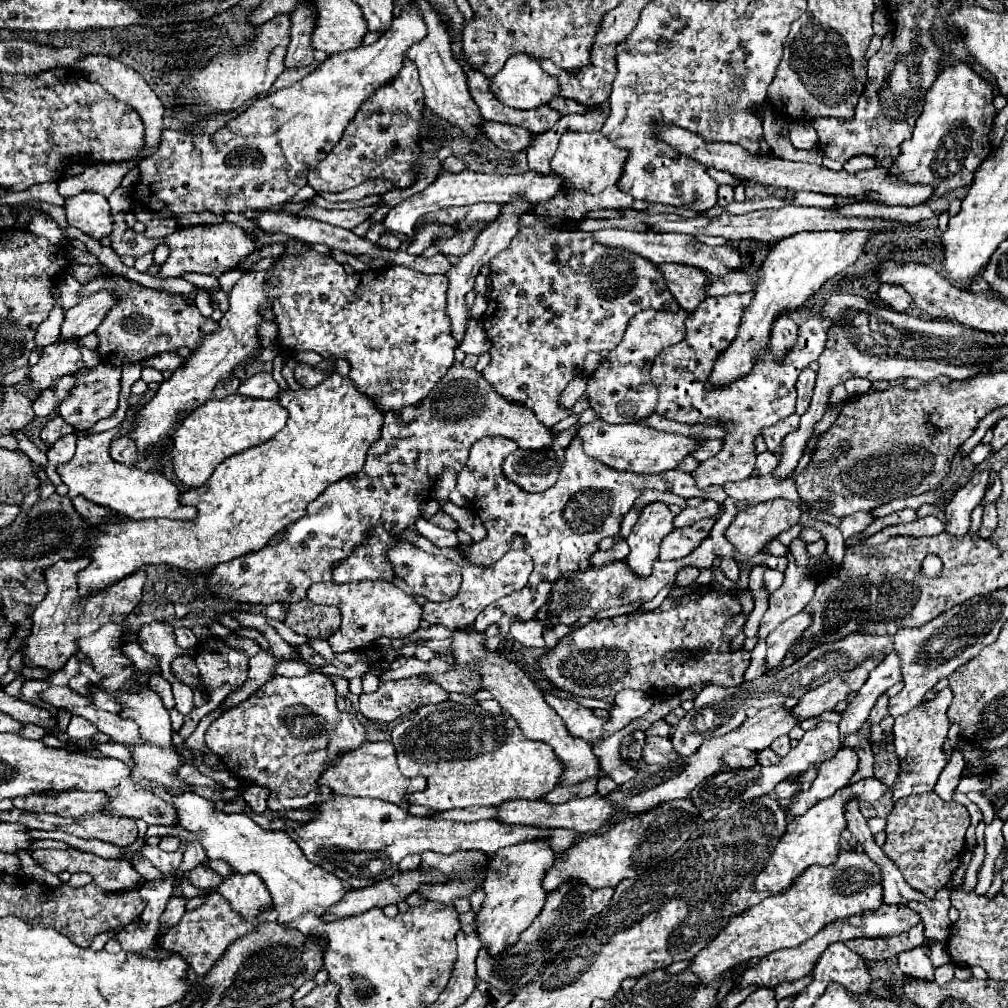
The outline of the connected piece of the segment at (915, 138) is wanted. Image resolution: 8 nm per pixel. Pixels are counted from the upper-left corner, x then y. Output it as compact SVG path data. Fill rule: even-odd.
M966 61L946 65L926 93L924 111L916 121L914 135L902 143L902 153L896 157L890 171L902 181L932 185L936 189L934 199L970 185L974 171L992 151L988 141L990 127L996 117L992 99L994 87Z

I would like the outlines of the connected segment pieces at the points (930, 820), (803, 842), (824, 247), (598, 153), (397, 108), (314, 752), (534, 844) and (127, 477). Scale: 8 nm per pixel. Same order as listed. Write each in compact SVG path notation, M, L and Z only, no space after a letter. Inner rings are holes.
M934 791L922 795L902 797L892 813L886 819L888 839L884 843L884 853L894 865L902 871L906 883L924 895L932 897L938 889L942 889L954 871L960 865L964 853L964 833L970 825L970 815L960 803L946 803Z
M864 779L858 781L850 787L842 787L838 789L830 799L824 799L820 803L816 803L814 807L810 807L802 817L796 817L788 823L786 833L782 835L780 843L774 849L772 859L766 863L766 867L756 875L754 879L754 891L768 891L772 895L776 893L784 893L788 891L790 885L794 885L796 877L800 877L810 865L822 863L822 865L832 865L836 861L838 855L838 841L842 831L846 829L846 817L844 817L844 809L846 803L850 799L856 801L878 801L884 793L888 793L890 787L886 787L884 783L880 783L878 779Z
M812 231L778 241L762 263L754 289L754 301L744 309L740 331L730 347L716 359L706 387L716 389L724 387L730 381L738 381L740 377L746 377L746 373L752 371L762 351L766 351L770 343L774 319L800 309L812 295L822 289L828 279L850 267L864 251L864 245L870 237L870 231Z
M572 131L564 133L550 163L552 173L564 179L562 191L558 191L556 199L548 199L542 205L534 205L532 213L536 217L552 217L548 221L550 227L562 227L568 223L580 223L582 219L588 219L590 211L630 207L634 199L630 195L624 195L618 189L618 179L622 175L626 157L628 157L628 151L616 147L600 131L598 133L572 133Z
M410 59L404 61L396 81L380 87L358 111L358 115L346 127L340 143L332 153L318 163L308 175L308 185L316 191L340 193L364 183L366 179L388 179L398 189L408 189L416 183L412 167L420 157L420 117L424 109L422 85L418 81L418 69ZM384 93L392 93L390 101L384 101Z
M310 673L298 679L276 675L270 679L270 683L262 685L254 695L250 695L246 703L228 709L206 731L206 745L220 757L226 771L230 771L238 781L258 783L272 793L268 795L268 807L272 811L304 809L306 805L314 803L316 793L312 791L316 789L322 771L326 771L326 763L332 763L346 751L358 749L364 741L366 727L356 715L338 711L334 683L322 673Z
M526 841L514 847L506 847L488 861L484 879L486 899L476 915L476 931L488 955L496 957L504 949L512 947L520 939L520 933L530 927L530 921L538 917L546 899L542 877L552 867L552 863L554 853L546 841Z
M114 427L110 431L90 435L90 437L78 437L76 443L76 455L68 463L60 463L56 467L56 473L60 475L62 483L68 487L68 495L74 499L82 495L84 499L114 509L118 515L130 517L130 519L194 519L196 509L184 507L178 503L180 491L172 481L168 481L164 475L156 471L142 471L142 467L126 467L116 463L108 449L108 439L114 439L122 427Z

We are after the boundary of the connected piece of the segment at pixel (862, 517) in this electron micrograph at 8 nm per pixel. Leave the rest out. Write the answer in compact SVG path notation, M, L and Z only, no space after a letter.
M870 511L852 513L852 515L848 515L848 517L842 519L840 531L842 531L842 535L848 539L848 537L852 537L852 535L856 535L856 533L862 533L874 519L876 519L876 517L874 517Z

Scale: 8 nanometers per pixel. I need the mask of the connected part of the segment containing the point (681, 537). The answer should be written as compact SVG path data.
M704 517L688 527L674 529L660 545L660 559L684 559L688 557L704 539L710 537L710 531L714 527L714 517Z

